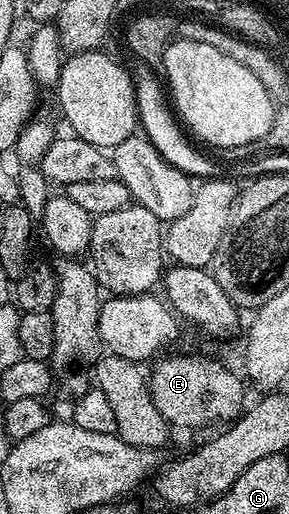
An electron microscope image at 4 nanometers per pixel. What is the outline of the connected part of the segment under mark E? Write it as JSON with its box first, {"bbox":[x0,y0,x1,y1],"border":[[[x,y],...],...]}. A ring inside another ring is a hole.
{"bbox":[149,355,243,428],"border":[[[170,355],[163,357],[168,359],[160,358],[154,364],[156,367],[150,368],[149,382],[153,405],[157,405],[157,413],[161,413],[161,417],[165,417],[172,428],[207,427],[210,423],[227,425],[243,414],[243,383],[225,364],[218,363],[215,359],[202,359],[199,355]]]}

